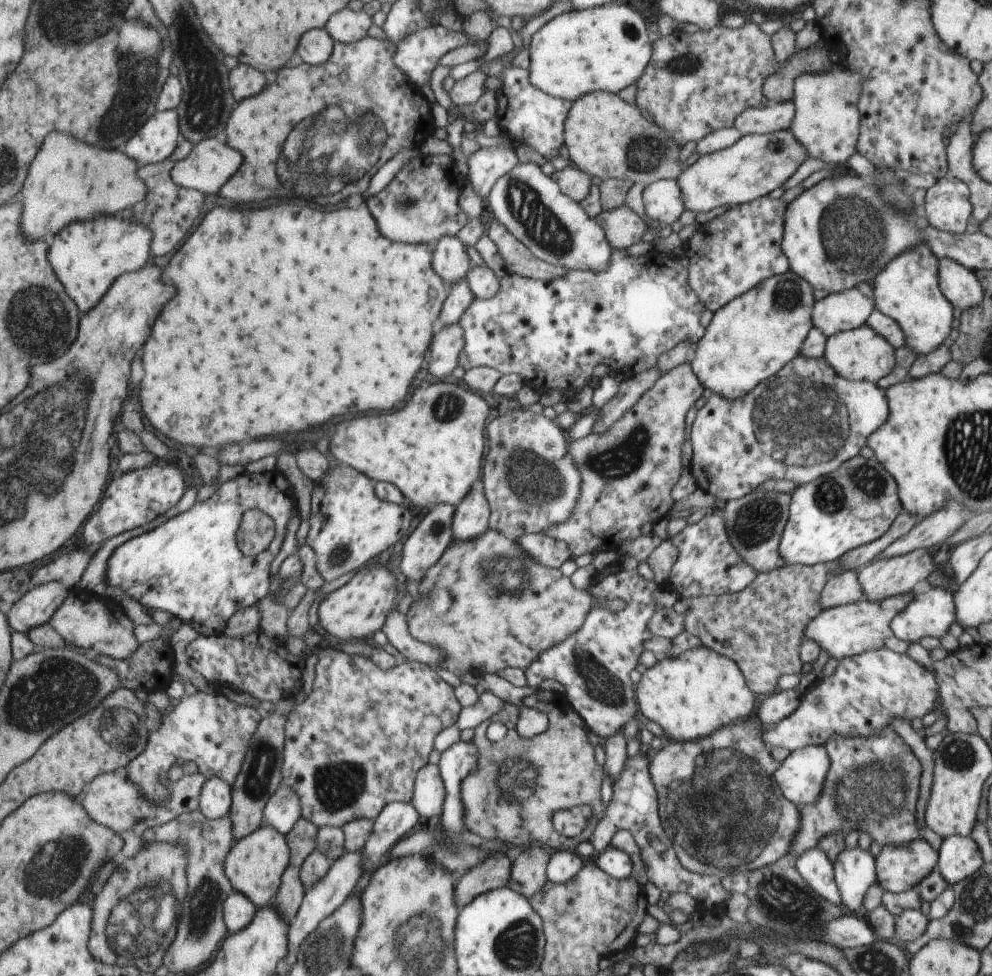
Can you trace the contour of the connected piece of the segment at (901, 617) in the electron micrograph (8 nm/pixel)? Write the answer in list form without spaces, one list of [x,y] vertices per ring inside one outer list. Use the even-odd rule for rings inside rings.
[[[925,585],[914,592],[912,601],[892,621],[893,635],[918,643],[924,636],[941,639],[954,622],[953,594],[944,587]]]

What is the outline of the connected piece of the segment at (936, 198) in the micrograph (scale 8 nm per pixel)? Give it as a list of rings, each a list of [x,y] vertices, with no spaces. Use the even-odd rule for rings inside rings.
[[[940,177],[926,191],[924,212],[934,228],[954,234],[964,234],[972,214],[969,185],[956,177]]]

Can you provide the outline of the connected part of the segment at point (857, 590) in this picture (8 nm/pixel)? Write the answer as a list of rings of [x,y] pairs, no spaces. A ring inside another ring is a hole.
[[[858,570],[842,571],[839,575],[830,575],[821,596],[825,609],[850,605],[863,600],[863,593],[858,583]]]

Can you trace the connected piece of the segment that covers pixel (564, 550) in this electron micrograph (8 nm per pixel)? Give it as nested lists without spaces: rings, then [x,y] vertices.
[[[546,533],[526,534],[514,540],[520,544],[520,548],[530,552],[530,558],[538,560],[542,566],[548,568],[558,569],[572,558],[566,542],[554,540]]]

